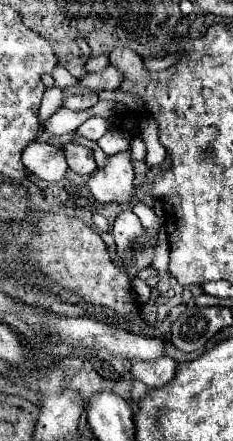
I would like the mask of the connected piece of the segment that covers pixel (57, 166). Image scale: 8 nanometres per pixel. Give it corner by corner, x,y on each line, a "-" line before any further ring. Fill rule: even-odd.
43,141
29,143
21,155
21,161
25,169
37,179
59,181
67,173
67,161
63,149
51,147
49,143

